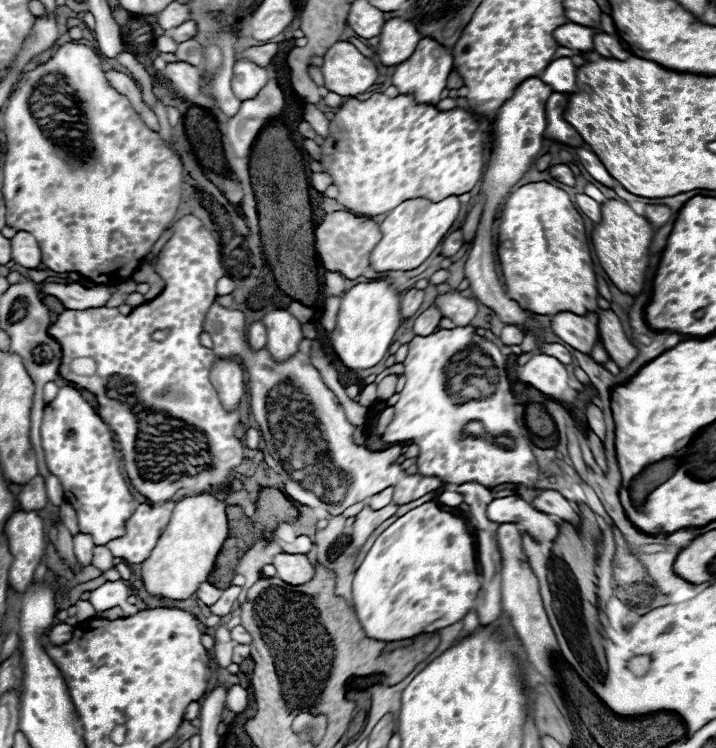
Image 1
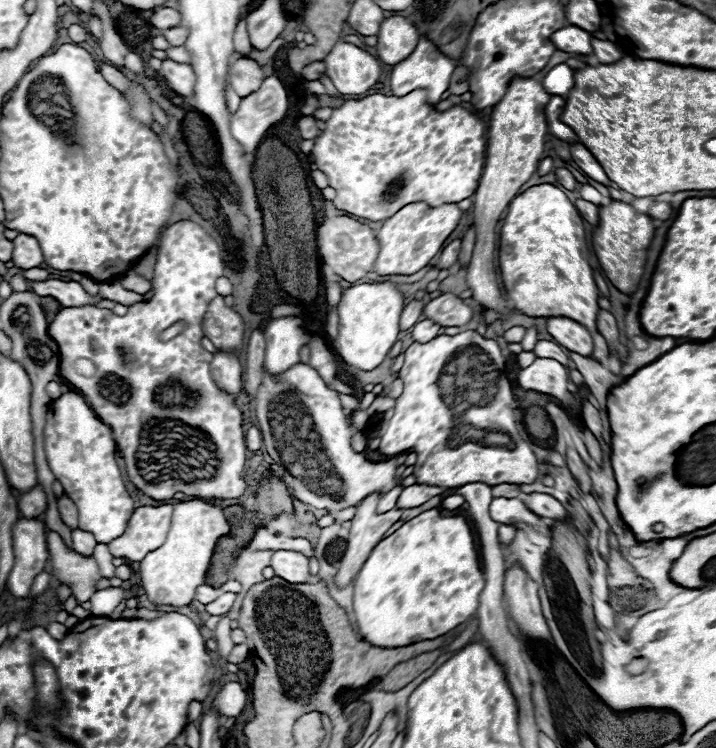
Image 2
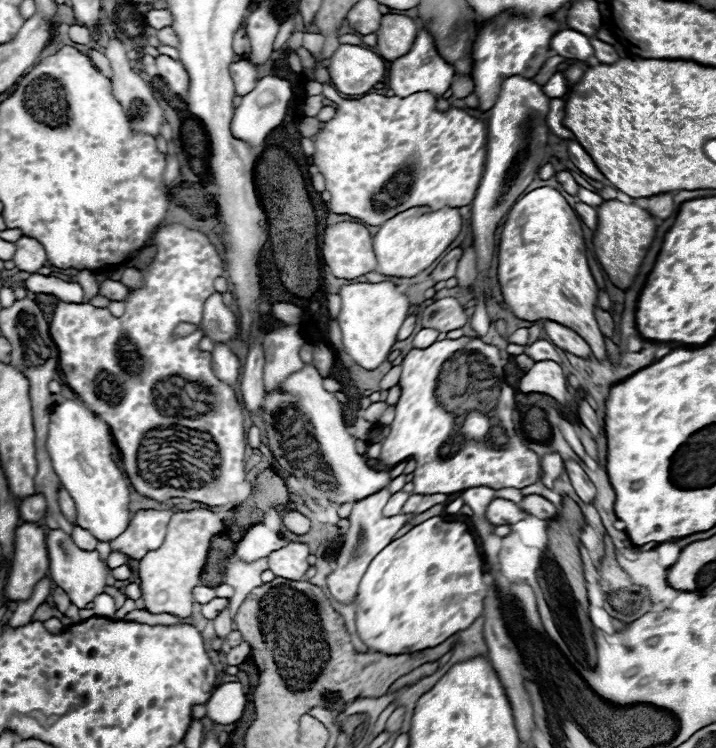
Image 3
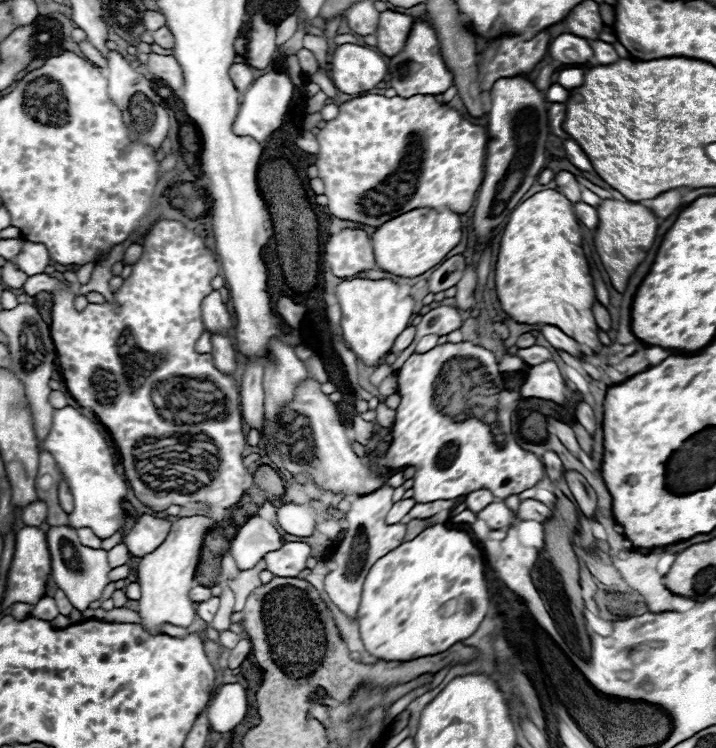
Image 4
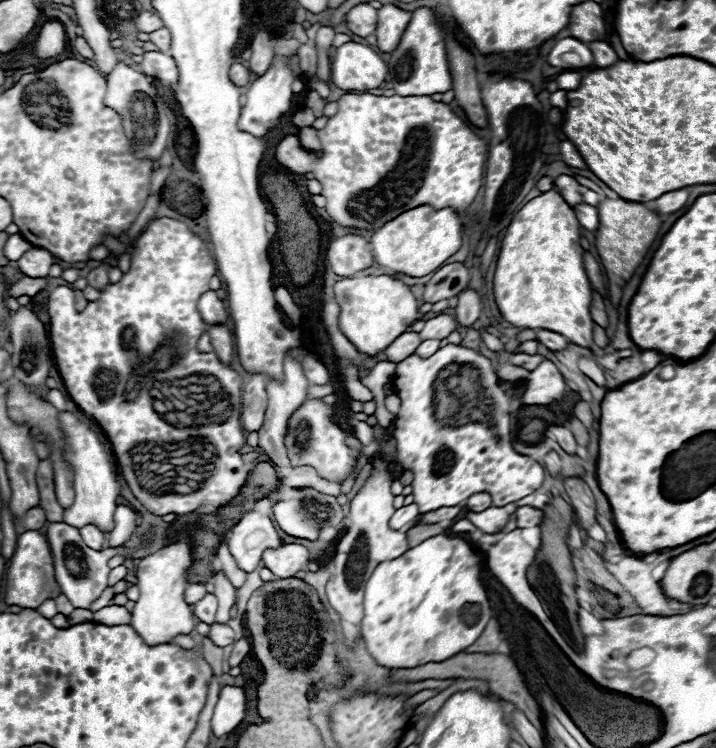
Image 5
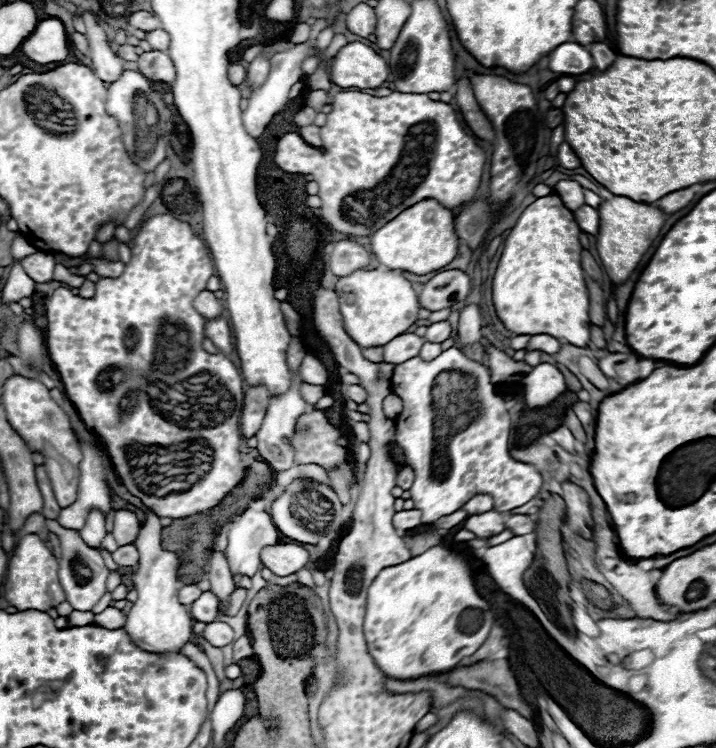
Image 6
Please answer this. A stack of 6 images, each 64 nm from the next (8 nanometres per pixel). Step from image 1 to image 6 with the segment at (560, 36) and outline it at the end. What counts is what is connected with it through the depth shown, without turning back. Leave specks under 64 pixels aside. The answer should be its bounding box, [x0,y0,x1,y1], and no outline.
[548,42,594,74]

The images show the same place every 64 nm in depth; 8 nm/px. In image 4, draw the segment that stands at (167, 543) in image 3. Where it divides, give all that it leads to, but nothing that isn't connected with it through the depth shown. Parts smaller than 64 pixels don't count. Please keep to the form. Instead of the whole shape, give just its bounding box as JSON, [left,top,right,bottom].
[138,516,216,632]

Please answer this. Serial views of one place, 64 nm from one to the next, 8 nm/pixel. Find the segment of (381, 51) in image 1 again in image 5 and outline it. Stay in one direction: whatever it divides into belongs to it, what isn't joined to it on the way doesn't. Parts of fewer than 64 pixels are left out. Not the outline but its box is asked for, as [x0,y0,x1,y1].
[376,4,412,52]

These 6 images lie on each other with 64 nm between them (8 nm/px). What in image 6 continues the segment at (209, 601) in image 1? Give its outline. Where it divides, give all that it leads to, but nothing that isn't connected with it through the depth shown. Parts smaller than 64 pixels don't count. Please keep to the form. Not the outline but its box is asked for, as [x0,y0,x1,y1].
[178,584,202,606]

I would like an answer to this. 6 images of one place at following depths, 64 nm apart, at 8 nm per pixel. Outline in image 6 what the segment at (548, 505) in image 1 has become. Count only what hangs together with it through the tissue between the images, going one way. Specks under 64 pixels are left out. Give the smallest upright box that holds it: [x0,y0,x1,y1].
[506,514,536,534]

